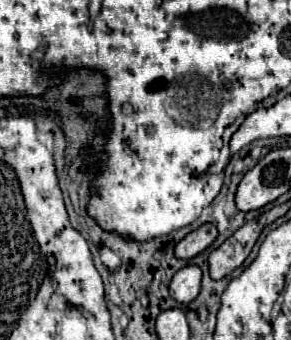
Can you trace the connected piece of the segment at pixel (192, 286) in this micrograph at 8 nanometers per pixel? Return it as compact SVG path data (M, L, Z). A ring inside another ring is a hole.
M187 265L181 271L177 271L169 285L171 297L177 303L191 303L201 291L201 275L203 273L197 265Z

